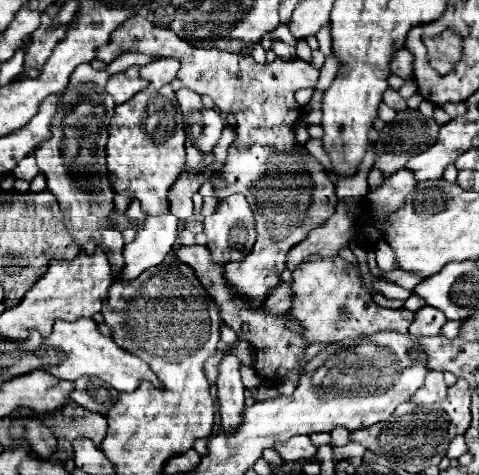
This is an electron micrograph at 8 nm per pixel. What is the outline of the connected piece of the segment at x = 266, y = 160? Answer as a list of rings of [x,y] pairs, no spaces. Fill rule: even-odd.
[[[132,16],[128,18],[120,28],[116,28],[112,32],[112,40],[98,48],[96,58],[102,62],[112,62],[114,58],[118,58],[120,52],[146,52],[158,58],[176,58],[182,64],[192,62],[192,74],[182,74],[184,84],[192,84],[186,86],[198,94],[208,94],[214,104],[220,110],[232,110],[236,114],[236,140],[230,144],[228,148],[228,158],[222,164],[222,168],[218,170],[214,166],[214,174],[210,176],[214,188],[216,188],[216,198],[222,200],[226,194],[244,194],[254,210],[254,218],[256,218],[256,230],[258,230],[258,240],[254,244],[254,248],[250,250],[250,256],[246,256],[244,260],[240,260],[236,266],[226,264],[224,266],[224,278],[238,290],[242,292],[242,296],[250,296],[250,300],[260,306],[268,292],[274,290],[274,286],[280,284],[280,274],[286,268],[286,254],[288,250],[302,242],[306,238],[306,234],[314,228],[318,228],[320,224],[324,224],[336,208],[336,194],[334,194],[334,182],[330,180],[326,168],[316,162],[312,156],[304,154],[304,148],[296,142],[294,138],[294,124],[300,118],[300,106],[294,98],[296,90],[306,88],[306,86],[316,86],[318,74],[320,70],[312,64],[312,62],[304,62],[300,58],[292,58],[292,60],[282,60],[276,58],[274,62],[264,62],[264,64],[256,64],[256,60],[252,56],[234,56],[232,52],[226,50],[216,50],[216,48],[192,48],[190,44],[186,44],[184,40],[180,40],[180,48],[178,48],[178,36],[168,30],[168,28],[156,28],[152,22],[148,22],[142,16]],[[294,156],[302,156],[302,164],[308,172],[310,178],[292,178],[288,176],[288,168],[294,162]],[[286,188],[298,188],[300,194],[288,194],[286,196]]]

